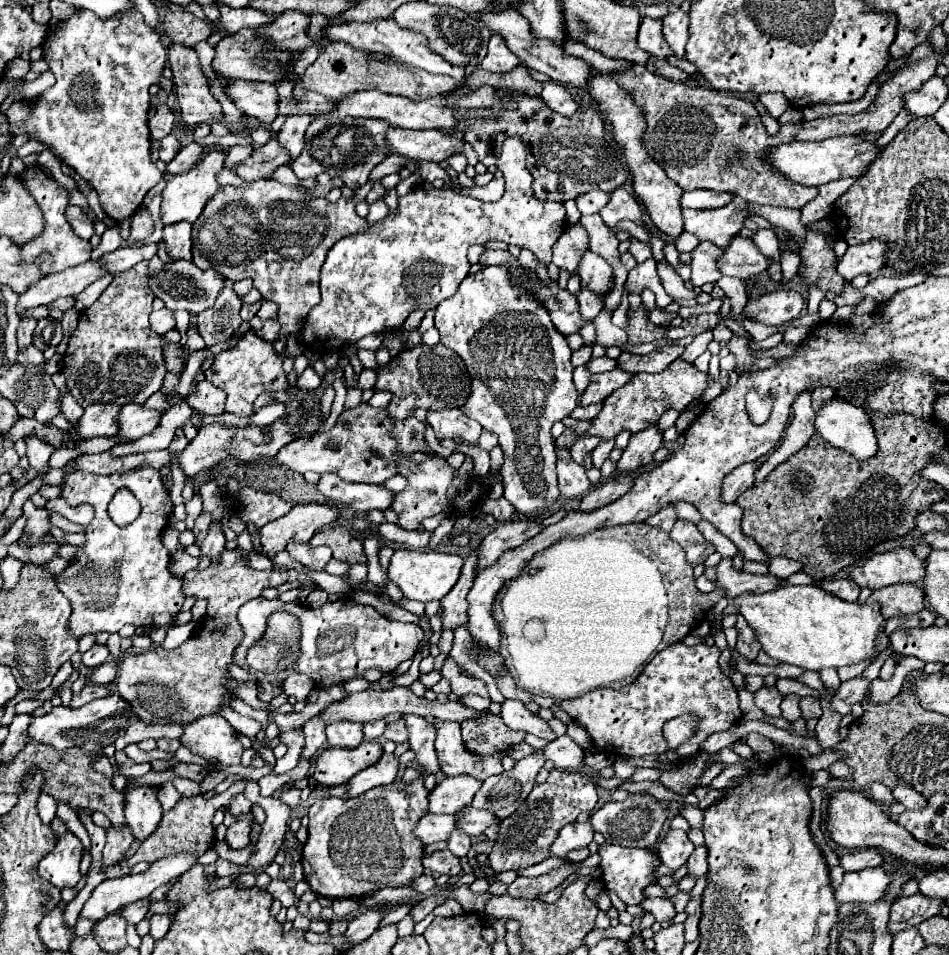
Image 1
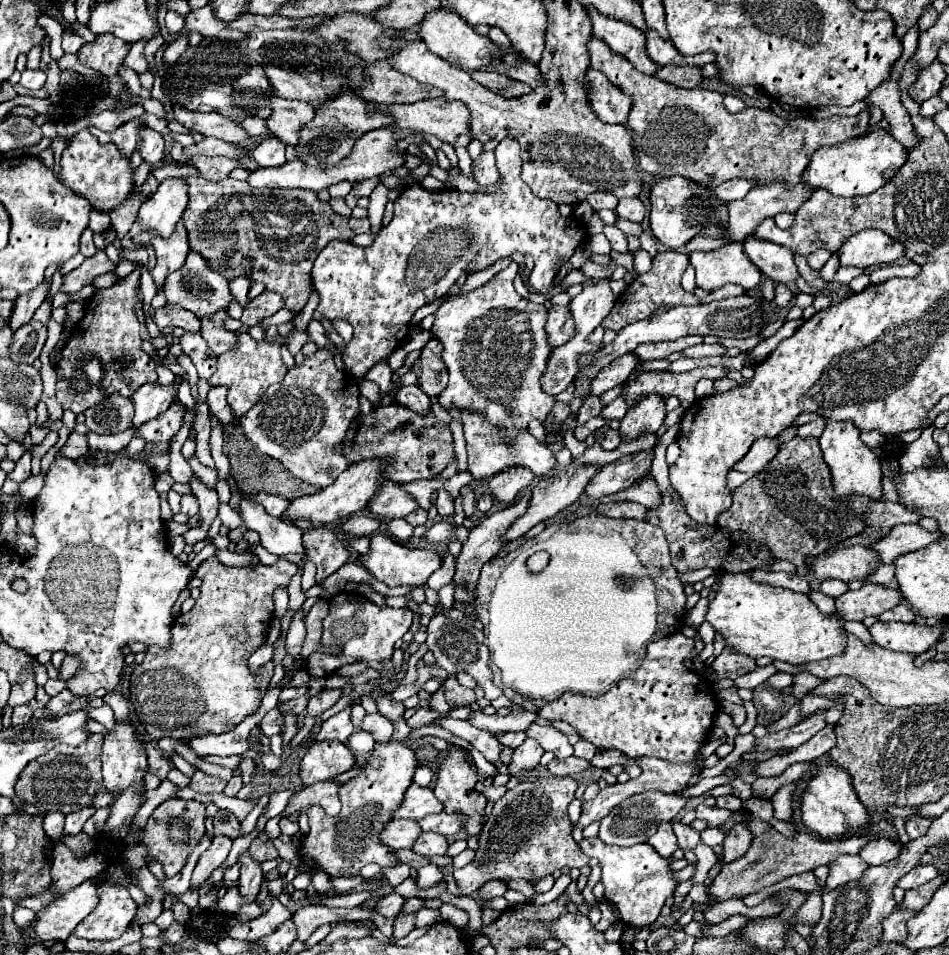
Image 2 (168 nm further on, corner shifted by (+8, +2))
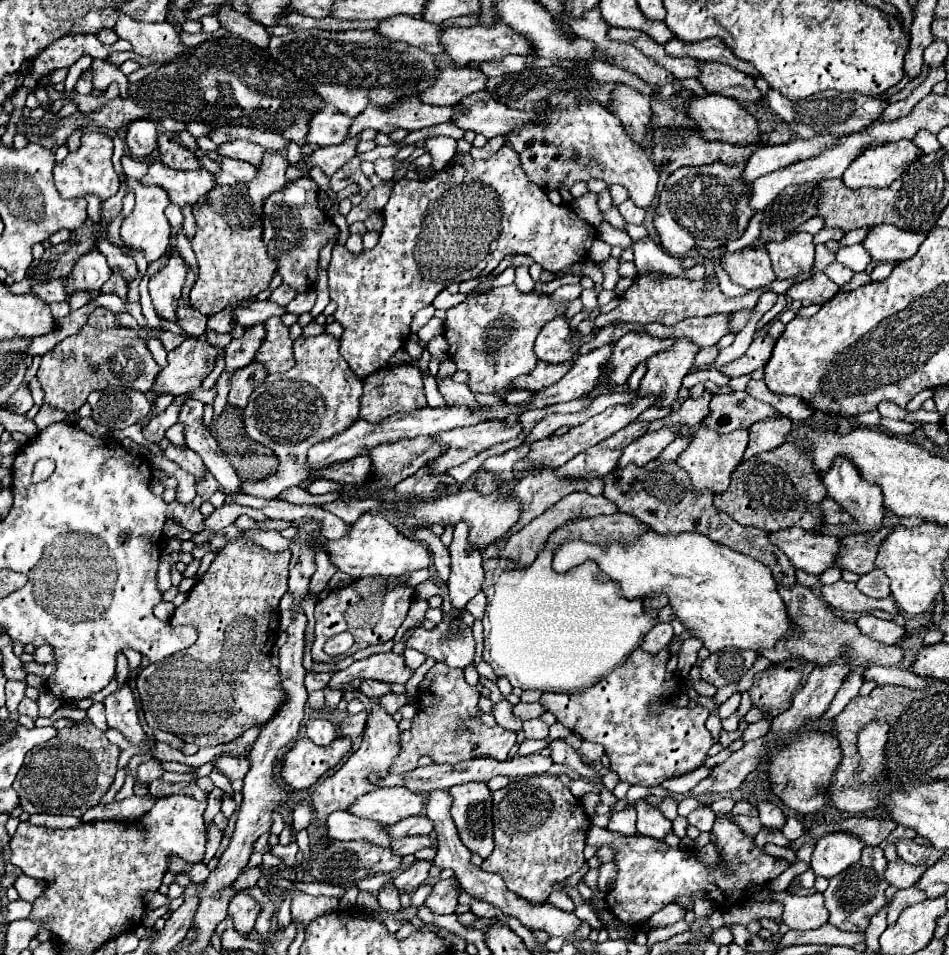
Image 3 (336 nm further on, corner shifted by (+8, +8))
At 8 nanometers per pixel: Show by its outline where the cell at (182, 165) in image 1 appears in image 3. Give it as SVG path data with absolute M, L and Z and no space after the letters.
M234 141L234 143L220 145L218 153L226 155L226 157L232 157L232 159L246 161L254 167L260 167L262 157L264 157L264 147L258 147L256 143L248 143L248 141Z

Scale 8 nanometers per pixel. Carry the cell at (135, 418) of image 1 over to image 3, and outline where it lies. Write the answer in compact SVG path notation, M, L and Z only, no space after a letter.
M188 337L168 353L168 367L158 373L154 391L182 395L200 389L206 375L216 367L218 355L220 351L210 341Z

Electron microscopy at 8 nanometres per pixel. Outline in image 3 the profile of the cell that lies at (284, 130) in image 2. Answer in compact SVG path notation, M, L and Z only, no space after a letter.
M328 105L326 109L314 113L310 121L310 133L308 143L316 143L320 147L342 143L348 135L348 127L352 125L352 119L338 111L336 107Z

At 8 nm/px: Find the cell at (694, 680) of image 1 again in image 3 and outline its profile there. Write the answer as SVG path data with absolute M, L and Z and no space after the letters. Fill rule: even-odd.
M636 649L620 667L616 667L588 691L576 695L544 693L540 703L552 711L564 727L578 733L584 741L602 745L610 759L610 769L616 771L622 781L642 787L660 785L666 779L692 773L704 765L708 749L714 745L714 739L704 725L710 715L708 709L672 707L670 699L672 693L678 693L680 681L666 671L668 659L668 649L654 657L642 649ZM654 699L664 703L664 711L658 717L648 717L648 705Z

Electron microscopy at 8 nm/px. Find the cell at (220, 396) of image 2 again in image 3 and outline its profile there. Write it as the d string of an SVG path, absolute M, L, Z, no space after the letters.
M250 363L248 367L236 371L236 375L232 377L228 403L236 405L236 407L246 407L250 393L256 387L260 387L260 383L264 383L266 377L268 377L268 371L264 371L264 367L260 367L260 363Z

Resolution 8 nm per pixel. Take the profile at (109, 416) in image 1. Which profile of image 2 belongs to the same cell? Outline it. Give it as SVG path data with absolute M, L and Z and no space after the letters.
M118 393L110 395L104 405L90 407L84 411L86 415L86 427L94 433L120 433L132 427L132 417L134 417L134 407L130 397L122 397Z

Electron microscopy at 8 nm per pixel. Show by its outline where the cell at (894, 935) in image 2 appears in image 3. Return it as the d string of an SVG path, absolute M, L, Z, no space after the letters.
M910 887L910 889L900 889L900 891L896 891L894 901L892 901L890 907L888 907L888 925L894 925L896 919L898 919L898 915L900 915L906 907L910 907L910 905L914 905L914 903L918 903L918 901L924 901L924 899L926 899L926 897L924 897L924 891L920 891L918 887Z

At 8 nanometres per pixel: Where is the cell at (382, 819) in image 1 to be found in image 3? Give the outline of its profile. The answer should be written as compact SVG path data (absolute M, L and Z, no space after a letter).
M374 707L372 711L368 711L368 721L364 727L360 747L346 759L346 763L340 769L330 773L312 793L312 807L316 811L318 829L324 837L326 837L326 817L336 809L348 809L360 795L368 791L376 791L376 785L372 785L368 779L370 773L376 771L378 775L388 775L388 769L398 753L400 753L398 723L382 707Z

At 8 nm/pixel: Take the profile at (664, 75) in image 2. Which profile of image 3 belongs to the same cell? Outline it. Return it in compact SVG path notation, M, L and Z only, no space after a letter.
M702 61L702 75L700 83L704 85L706 91L710 93L722 93L726 97L734 97L744 103L762 103L764 95L756 87L754 79L748 77L746 73L740 73L738 69L722 63L708 63Z

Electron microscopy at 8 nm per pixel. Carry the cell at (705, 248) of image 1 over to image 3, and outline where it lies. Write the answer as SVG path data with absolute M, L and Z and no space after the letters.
M744 249L736 253L724 253L722 267L734 283L742 285L748 291L766 287L776 279L766 249Z

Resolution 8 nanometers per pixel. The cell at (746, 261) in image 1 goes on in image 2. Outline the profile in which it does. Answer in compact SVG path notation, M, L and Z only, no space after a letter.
M750 235L748 239L744 239L744 253L752 263L756 263L760 273L768 275L774 283L790 285L798 277L792 259L792 249L788 247L782 247L772 241L756 239L754 235Z

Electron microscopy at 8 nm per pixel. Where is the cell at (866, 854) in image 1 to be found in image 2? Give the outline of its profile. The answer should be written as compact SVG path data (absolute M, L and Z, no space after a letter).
M872 839L868 841L868 845L864 845L864 849L860 849L858 855L868 865L882 865L892 861L892 857L900 853L900 847L900 843L894 843L890 839Z

